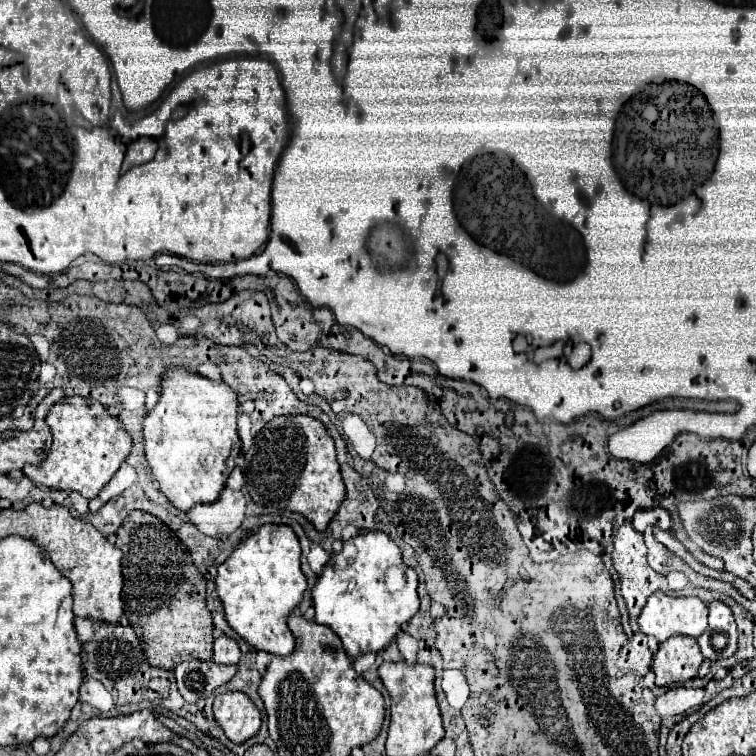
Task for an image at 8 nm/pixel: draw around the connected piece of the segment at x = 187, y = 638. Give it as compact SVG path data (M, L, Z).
M118 530L116 546L122 550L122 602L124 614L146 652L146 662L172 670L184 660L212 658L212 618L206 608L206 582L192 566L188 550L166 550L158 544L142 544L134 530Z

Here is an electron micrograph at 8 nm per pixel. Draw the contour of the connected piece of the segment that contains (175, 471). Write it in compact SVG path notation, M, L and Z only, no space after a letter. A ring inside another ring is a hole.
M166 368L160 382L160 400L142 422L144 454L160 492L182 512L194 504L216 502L240 452L236 430L238 398L224 382L212 382L200 374Z

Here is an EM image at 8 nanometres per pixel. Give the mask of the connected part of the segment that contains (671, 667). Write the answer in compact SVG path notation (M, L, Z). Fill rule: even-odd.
M668 638L660 644L660 650L652 660L656 686L672 686L696 678L702 660L696 638Z

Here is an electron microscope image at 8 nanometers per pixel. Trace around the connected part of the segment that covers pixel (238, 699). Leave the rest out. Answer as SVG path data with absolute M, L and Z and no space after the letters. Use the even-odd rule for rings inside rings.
M224 692L214 698L214 718L224 730L226 738L234 744L242 744L260 730L260 710L246 694Z

